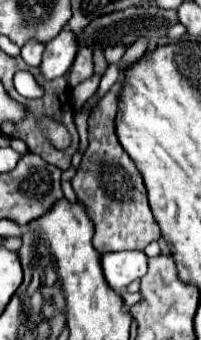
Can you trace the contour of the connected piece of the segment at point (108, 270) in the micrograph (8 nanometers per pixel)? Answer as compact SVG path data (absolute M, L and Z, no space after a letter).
M115 251L115 253L105 253L101 257L101 267L107 283L115 289L121 291L125 289L131 281L141 279L147 271L147 255L143 251Z

